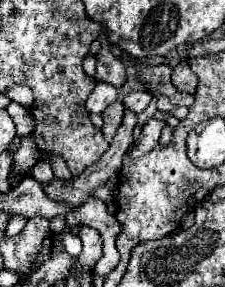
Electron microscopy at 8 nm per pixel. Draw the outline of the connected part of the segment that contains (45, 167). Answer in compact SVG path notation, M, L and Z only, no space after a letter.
M39 161L39 163L33 167L31 175L33 175L33 177L39 181L39 183L51 181L51 177L53 177L53 171L51 171L51 165L49 165L49 161Z

